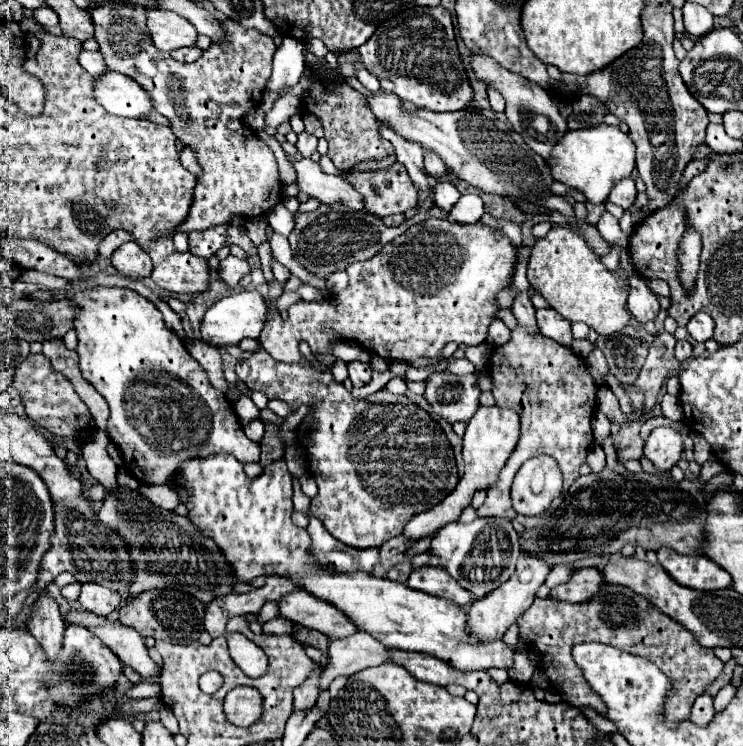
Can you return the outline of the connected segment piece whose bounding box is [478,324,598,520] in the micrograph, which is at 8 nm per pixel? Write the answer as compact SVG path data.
M520 324L512 330L512 340L494 350L490 376L494 380L492 394L496 398L496 406L512 408L520 414L522 436L508 464L500 472L496 486L488 490L484 506L478 508L478 516L514 520L516 510L512 510L510 486L514 474L526 460L540 454L552 456L558 462L564 477L562 495L568 493L570 484L580 476L578 468L586 460L588 448L594 442L590 418L596 408L598 388L580 356L556 344L554 340L528 334L528 330Z

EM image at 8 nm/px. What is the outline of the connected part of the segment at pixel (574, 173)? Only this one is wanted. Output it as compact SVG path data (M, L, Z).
M600 124L586 130L566 132L562 140L558 140L558 144L552 148L552 156L546 164L548 168L552 168L554 180L584 194L586 202L604 204L612 186L632 174L634 162L636 162L634 154L636 154L634 144L628 134L624 134L616 126Z

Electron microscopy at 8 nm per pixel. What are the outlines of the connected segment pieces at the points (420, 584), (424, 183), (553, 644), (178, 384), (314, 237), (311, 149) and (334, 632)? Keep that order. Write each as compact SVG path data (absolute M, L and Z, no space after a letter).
M422 566L418 570L414 570L408 578L408 586L416 588L420 592L428 592L432 596L440 596L440 598L448 598L460 606L466 606L474 600L472 594L468 594L456 580L452 580L448 576L446 570L442 568L428 568Z
M378 120L378 130L380 136L384 136L388 142L392 142L392 146L396 148L396 160L406 166L412 182L432 198L432 188L430 188L430 176L424 170L424 162L422 162L422 148L414 142L404 140L400 134L392 132L392 128L388 128L388 124L380 124Z
M606 584L598 592L598 596L594 596L586 604L536 598L528 612L518 620L518 630L526 646L538 654L536 668L548 676L552 688L562 696L562 700L576 708L590 706L600 716L604 716L604 702L600 698L592 698L592 690L586 686L582 671L572 659L574 644L604 642L628 654L652 660L672 680L668 700L664 700L664 720L668 720L668 724L672 726L676 726L680 720L688 720L694 700L706 692L706 686L720 676L724 666L714 656L714 650L700 646L684 626L654 610L642 596L634 594L630 588L614 584Z
M96 286L96 288L90 288L90 290L84 290L84 292L76 292L72 294L70 298L76 306L80 306L80 312L76 314L76 320L74 320L74 328L78 332L78 356L80 356L80 370L82 370L82 376L104 396L104 400L108 402L110 406L110 420L108 420L108 434L112 438L112 442L118 446L118 450L122 452L122 460L124 460L124 466L126 470L130 470L140 482L144 484L168 484L168 480L176 474L178 470L178 464L182 460L188 460L188 458L198 458L198 456L212 456L212 454L218 454L218 452L224 452L224 454L234 454L238 456L240 454L240 462L258 462L260 460L260 444L252 442L248 439L242 429L242 424L234 412L234 406L232 402L226 398L226 394L214 390L208 382L208 376L204 372L204 368L188 354L186 346L182 344L182 340L166 328L164 320L162 320L162 314L160 310L150 302L146 300L144 296L140 296L138 292L130 290L130 288L118 288L118 286Z
M322 204L314 212L296 212L294 214L294 230L290 232L290 248L300 266L304 266L314 276L326 280L332 272L346 270L348 264L364 262L376 256L380 248L392 242L396 236L404 232L404 228L412 224L420 224L429 218L447 218L448 213L434 205L430 210L419 209L416 216L406 219L398 228L388 228L378 216L356 212L346 208L344 204Z
M302 132L300 136L298 136L298 142L296 142L296 148L298 148L298 152L304 156L304 158L310 158L310 154L314 154L316 152L316 136L312 136L312 134L308 134L308 132Z
M304 590L292 592L292 596L276 600L276 604L278 604L278 616L294 624L302 624L332 638L334 636L344 638L356 634L356 626L340 610L336 610L332 604L324 600L316 600Z

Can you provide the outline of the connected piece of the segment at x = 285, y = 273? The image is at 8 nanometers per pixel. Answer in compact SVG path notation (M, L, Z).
M276 260L272 262L272 270L274 270L274 278L276 278L276 280L278 280L278 284L284 288L284 286L286 286L286 282L288 282L288 278L292 276L292 274L290 274L290 270L288 270L286 266L282 266L282 264L278 264Z

